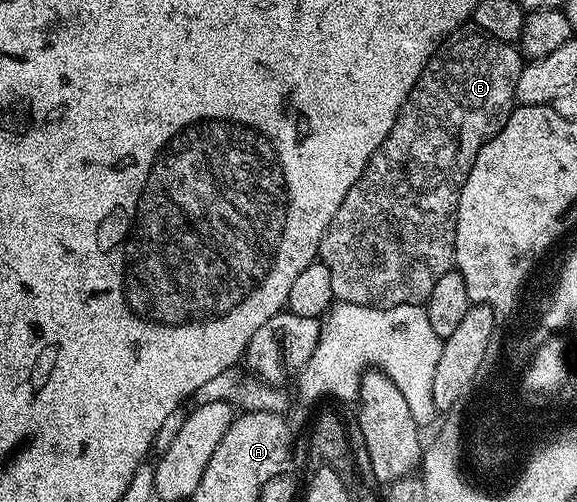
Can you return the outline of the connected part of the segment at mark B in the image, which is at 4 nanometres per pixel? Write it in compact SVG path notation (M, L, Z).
M458 29L447 36L438 47L437 51L427 61L419 81L411 89L407 101L399 109L399 117L395 117L395 125L391 133L379 145L379 149L369 158L369 164L363 169L359 181L351 185L347 197L343 197L343 205L331 217L331 225L327 225L327 233L323 233L323 241L319 252L319 262L331 269L331 293L338 303L350 303L351 305L363 305L364 307L394 307L395 305L424 304L428 300L431 289L435 289L435 281L443 277L443 273L454 270L453 254L455 253L455 229L457 228L457 206L459 205L459 193L467 181L467 173L471 173L471 165L483 149L483 145L503 125L507 125L507 117L512 113L517 94L515 85L519 81L519 73L523 66L523 56L512 43L504 43L498 39L492 39L490 35L484 35L476 29Z

